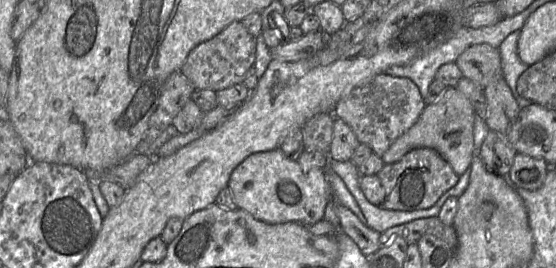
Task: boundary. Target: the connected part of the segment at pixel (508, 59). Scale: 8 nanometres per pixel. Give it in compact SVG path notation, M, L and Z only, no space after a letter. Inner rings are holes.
M513 32L508 35L501 45L498 47L501 57L502 74L511 89L512 94L518 99L519 104L522 106L522 98L518 96L516 85L517 80L522 73L530 66L522 62L518 55L519 32Z

